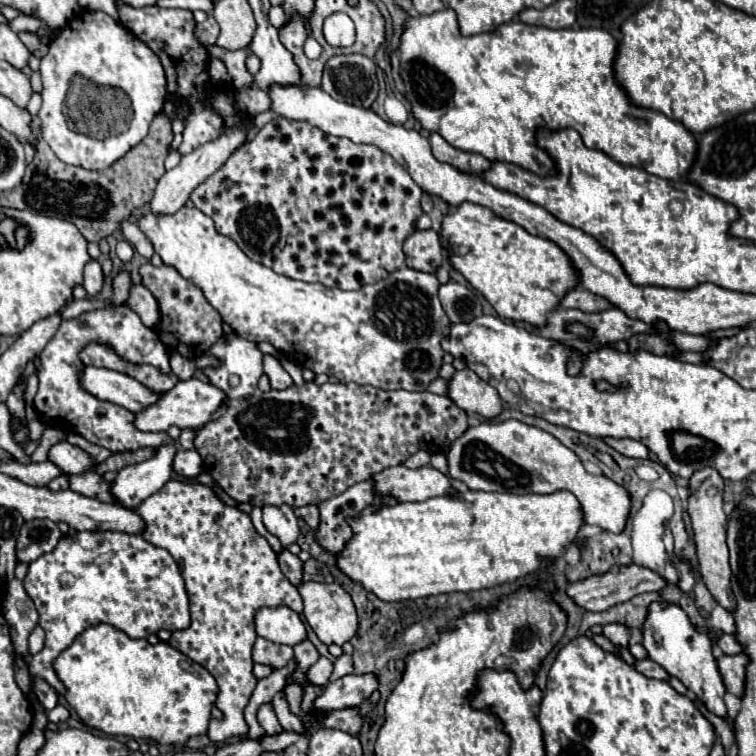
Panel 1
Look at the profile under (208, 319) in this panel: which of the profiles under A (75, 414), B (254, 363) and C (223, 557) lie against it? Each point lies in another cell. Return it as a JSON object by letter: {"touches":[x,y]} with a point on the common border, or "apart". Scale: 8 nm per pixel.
{"A":{"touches":[161,342]},"B":{"touches":[214,343]},"C":"apart"}

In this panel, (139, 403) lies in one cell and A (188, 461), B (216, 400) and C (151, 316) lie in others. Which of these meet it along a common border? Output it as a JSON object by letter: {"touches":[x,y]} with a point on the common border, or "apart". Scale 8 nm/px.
{"A":"apart","B":{"touches":[150,405]},"C":"apart"}

